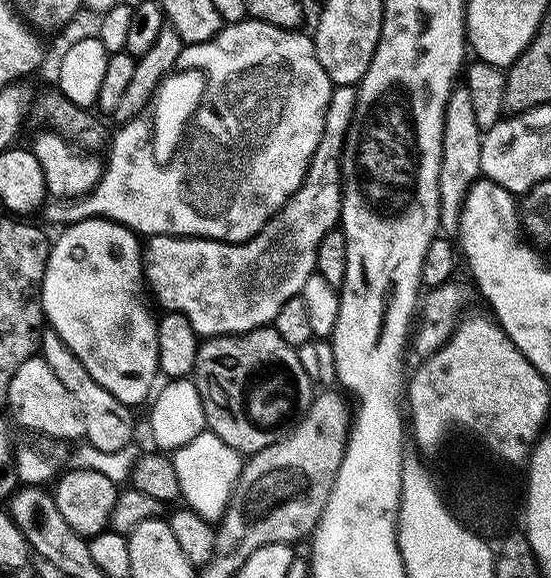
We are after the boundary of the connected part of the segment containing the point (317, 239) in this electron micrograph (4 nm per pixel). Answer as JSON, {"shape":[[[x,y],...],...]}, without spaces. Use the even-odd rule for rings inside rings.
{"shape":[[[336,87],[332,92],[330,109],[326,113],[326,133],[322,137],[322,145],[318,145],[318,153],[314,153],[314,161],[308,170],[308,176],[304,179],[304,184],[294,193],[294,197],[283,207],[278,214],[271,219],[264,229],[249,243],[220,243],[217,239],[189,239],[187,237],[177,237],[175,235],[154,235],[143,244],[144,252],[144,277],[146,287],[149,292],[156,294],[156,299],[165,308],[165,312],[173,315],[184,315],[194,325],[194,333],[199,335],[201,340],[220,339],[223,335],[245,335],[251,331],[257,331],[263,327],[270,327],[275,324],[278,313],[282,313],[282,305],[291,299],[299,299],[303,296],[306,281],[310,281],[312,275],[317,274],[316,262],[318,261],[318,249],[322,241],[331,232],[341,226],[340,214],[344,204],[344,144],[348,141],[348,133],[355,123],[357,112],[358,91],[356,87]]]}

